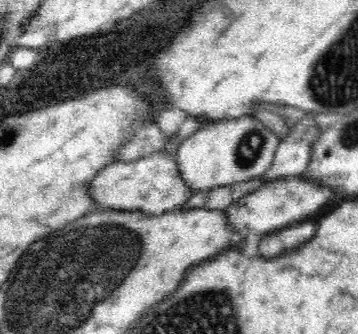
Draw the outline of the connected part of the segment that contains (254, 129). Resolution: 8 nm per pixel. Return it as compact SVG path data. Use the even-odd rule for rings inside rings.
M252 115L208 123L187 137L174 156L178 171L192 192L227 187L264 175L282 140Z

